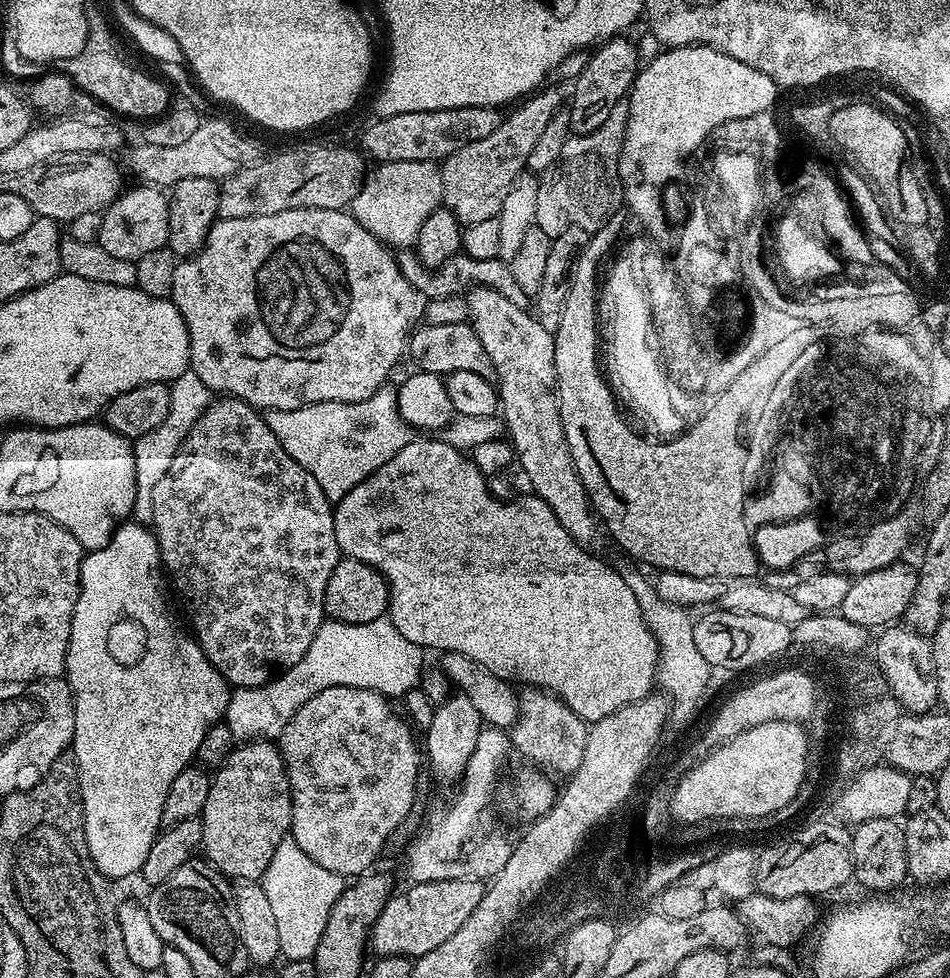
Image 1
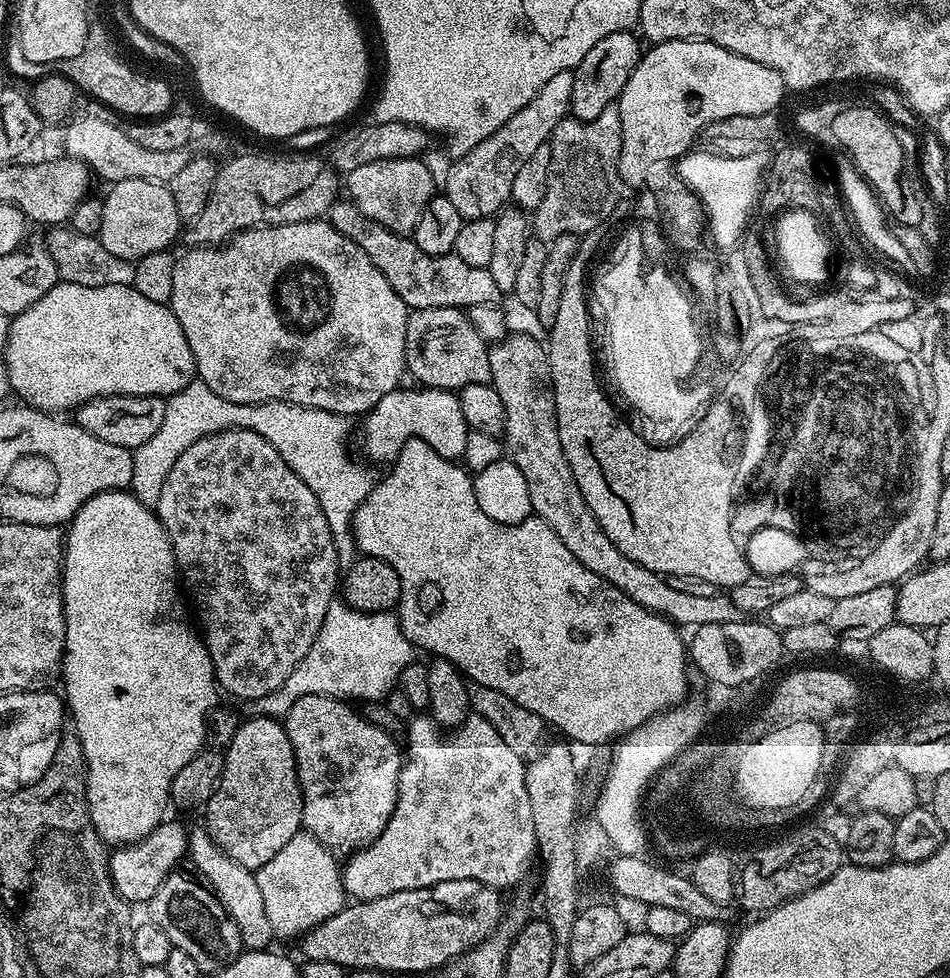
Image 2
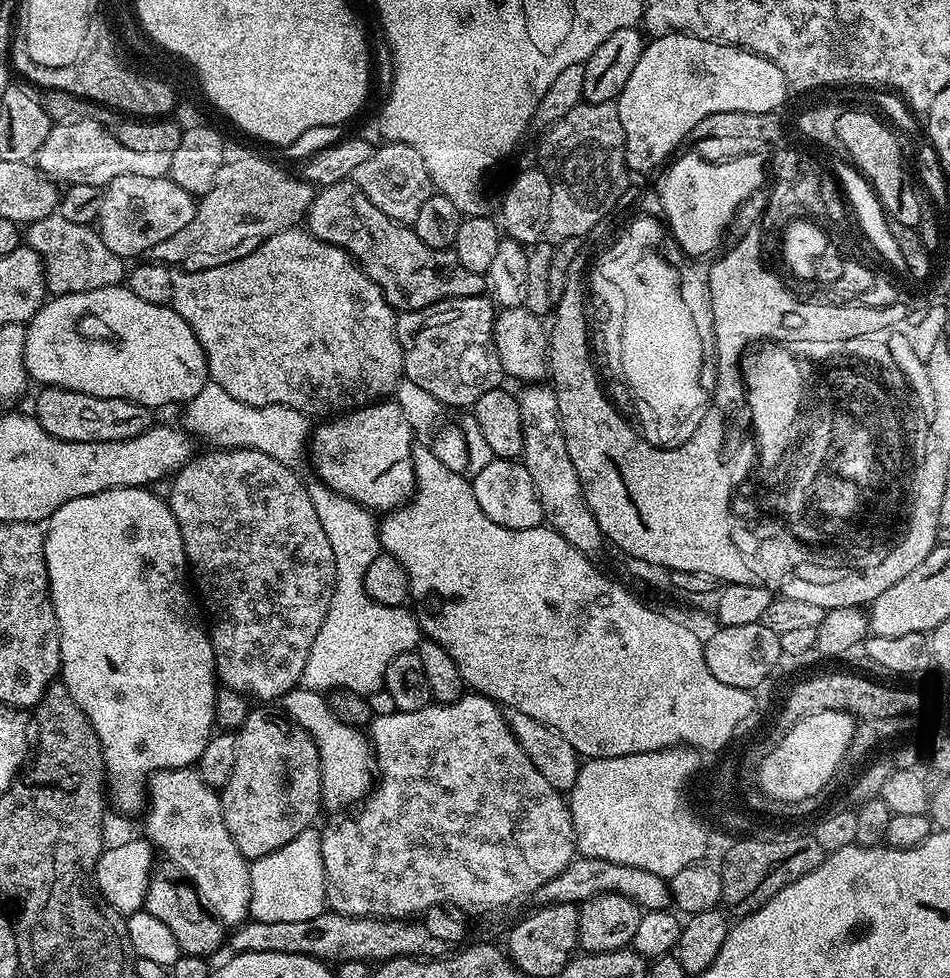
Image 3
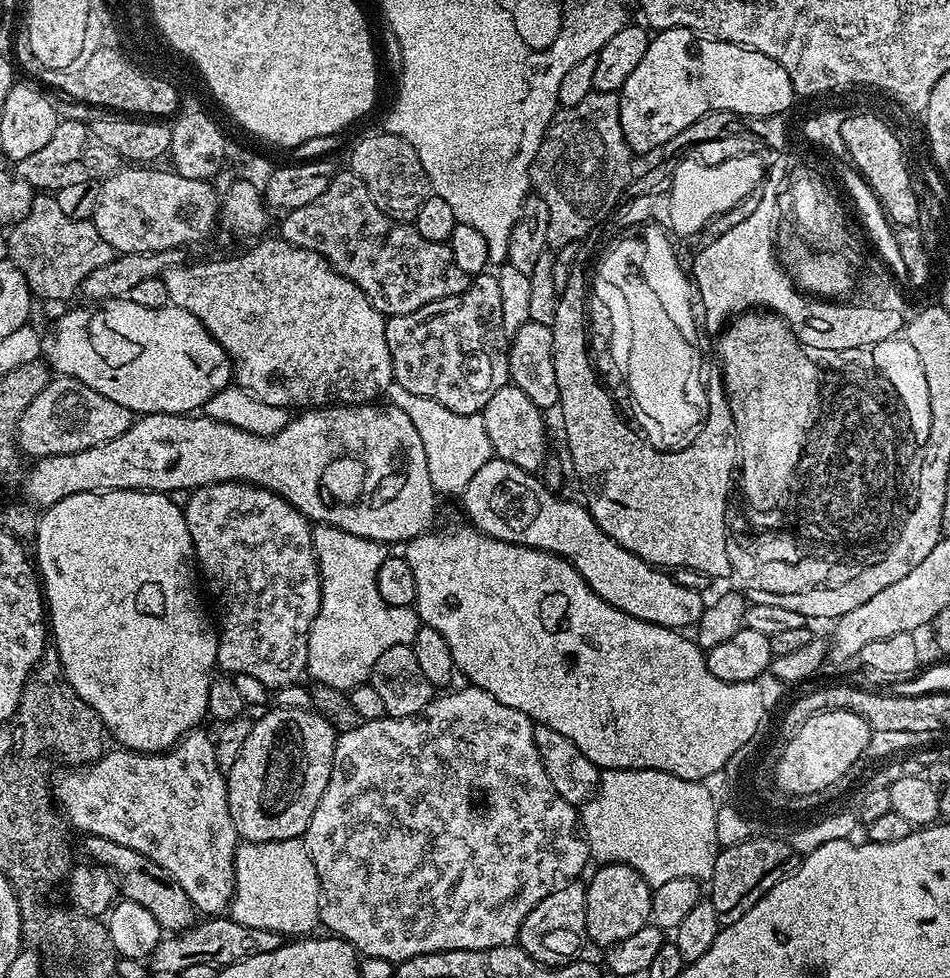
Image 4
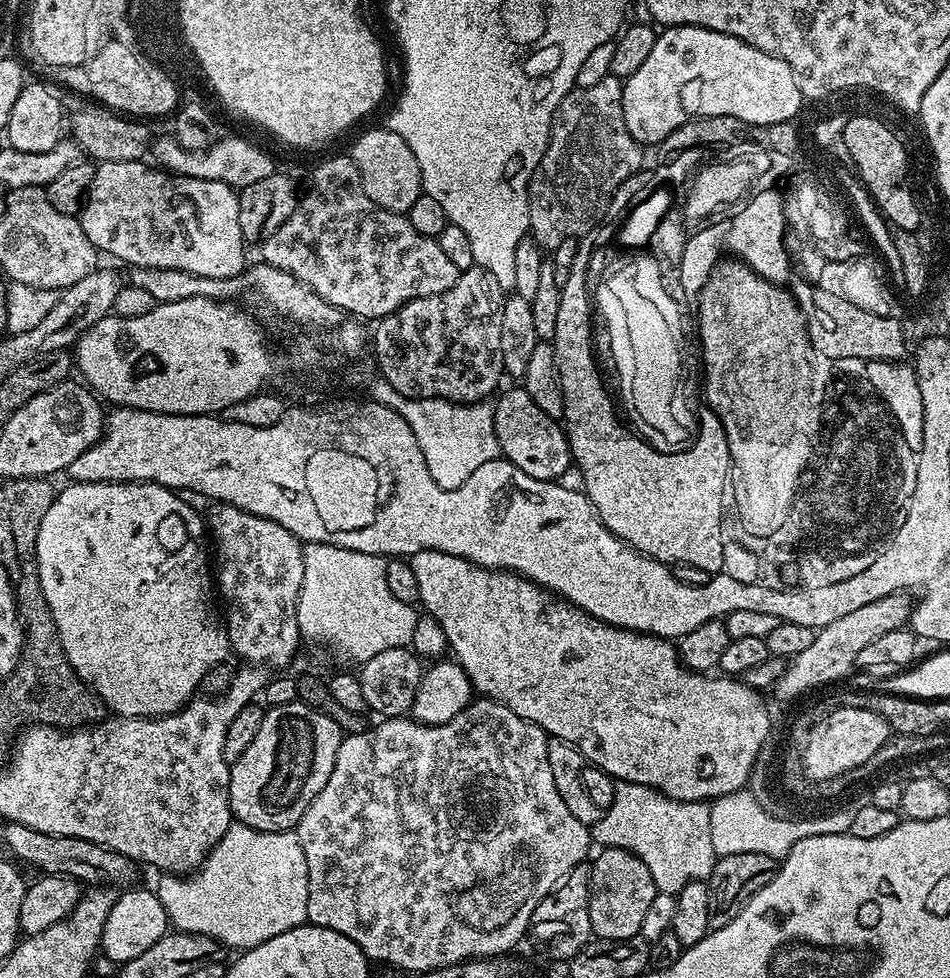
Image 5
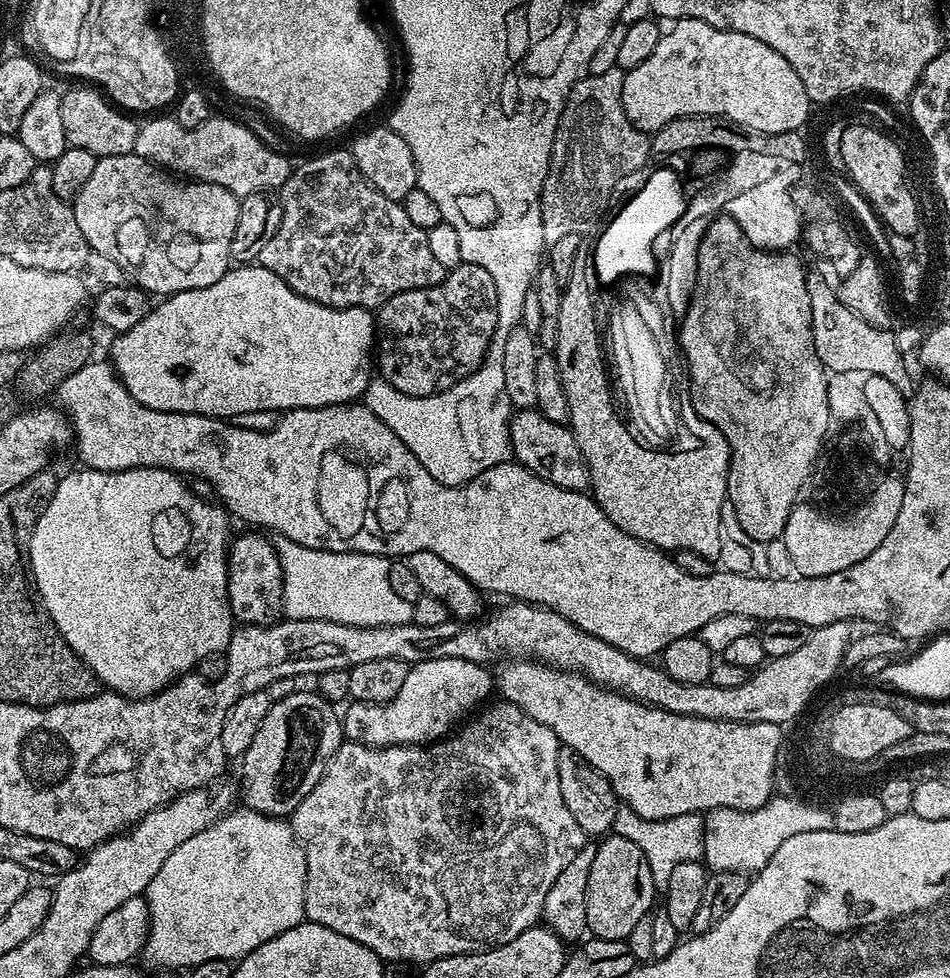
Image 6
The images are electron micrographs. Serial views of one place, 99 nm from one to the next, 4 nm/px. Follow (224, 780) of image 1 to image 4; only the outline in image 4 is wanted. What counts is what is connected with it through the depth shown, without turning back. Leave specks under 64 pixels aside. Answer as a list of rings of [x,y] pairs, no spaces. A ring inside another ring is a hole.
[[[269,708],[260,721],[257,719],[253,723],[242,746],[242,754],[238,754],[238,762],[234,762],[226,774],[230,818],[236,827],[237,837],[250,844],[301,839],[306,826],[310,826],[310,817],[314,815],[314,806],[318,806],[318,798],[322,798],[322,790],[326,790],[330,782],[334,766],[338,732],[332,729],[326,717],[306,708]]]

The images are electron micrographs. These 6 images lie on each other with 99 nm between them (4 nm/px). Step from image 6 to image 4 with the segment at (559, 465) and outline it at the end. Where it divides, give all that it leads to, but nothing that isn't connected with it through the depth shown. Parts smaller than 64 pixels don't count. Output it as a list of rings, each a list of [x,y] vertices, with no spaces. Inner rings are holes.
[[[514,383],[503,384],[494,390],[490,402],[486,402],[483,413],[486,426],[486,438],[490,438],[490,446],[495,459],[505,460],[522,470],[533,474],[539,473],[545,467],[544,455],[548,452],[548,434],[544,430],[545,413]]]

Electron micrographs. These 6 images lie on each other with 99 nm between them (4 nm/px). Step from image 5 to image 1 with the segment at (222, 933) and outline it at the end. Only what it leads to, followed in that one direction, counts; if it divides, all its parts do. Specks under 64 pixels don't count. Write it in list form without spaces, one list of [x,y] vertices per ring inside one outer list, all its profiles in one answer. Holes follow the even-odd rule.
[[[286,838],[278,846],[278,850],[274,850],[270,866],[266,866],[262,887],[278,925],[281,957],[285,961],[312,960],[316,955],[322,930],[326,930],[330,910],[334,910],[334,902],[338,902],[338,898],[344,893],[345,877],[334,874],[334,870],[318,866],[314,858],[303,852],[298,842]]]

